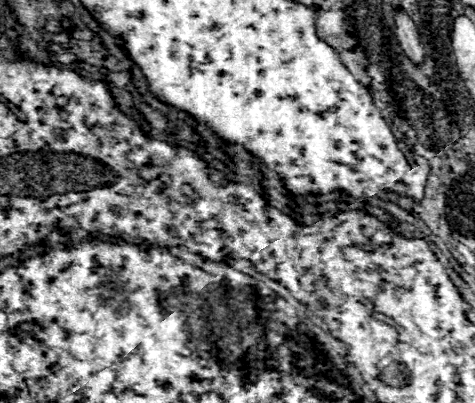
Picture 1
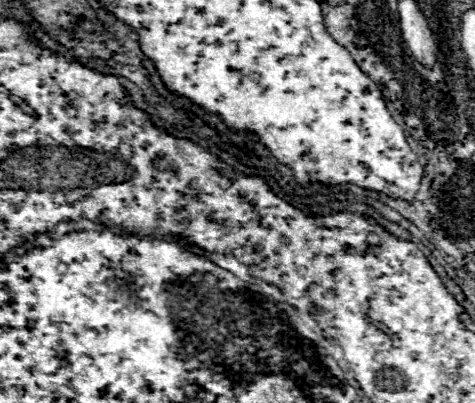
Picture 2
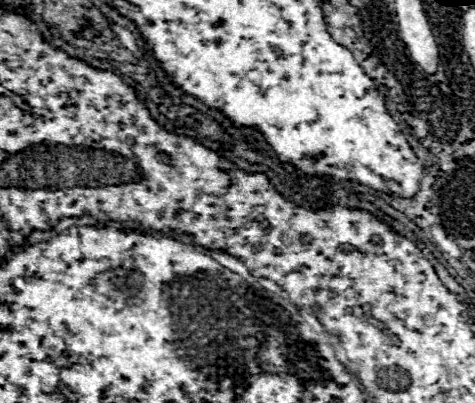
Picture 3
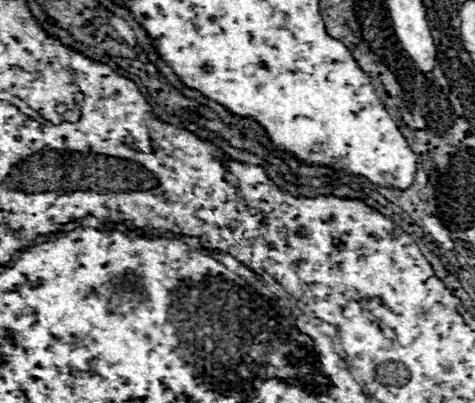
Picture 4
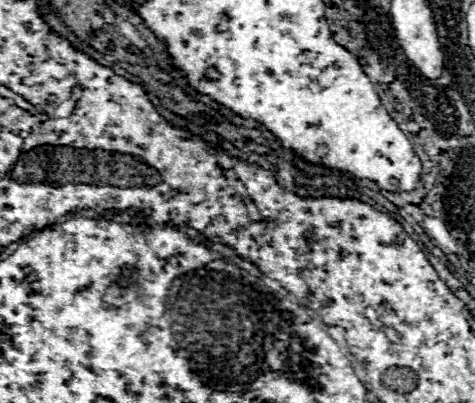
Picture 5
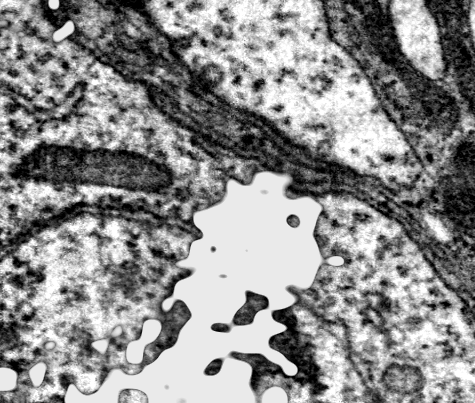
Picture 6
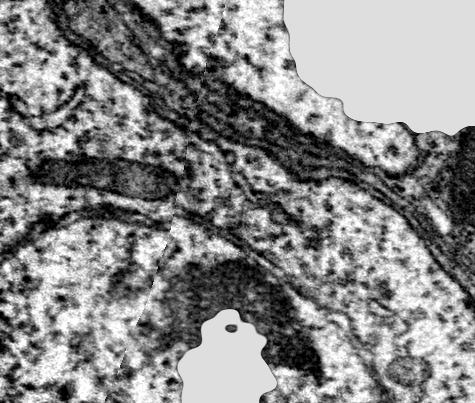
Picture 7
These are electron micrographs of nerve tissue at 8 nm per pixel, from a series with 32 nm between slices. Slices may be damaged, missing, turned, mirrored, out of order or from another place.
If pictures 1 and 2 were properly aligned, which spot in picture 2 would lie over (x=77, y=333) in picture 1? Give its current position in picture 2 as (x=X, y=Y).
(x=85, y=328)

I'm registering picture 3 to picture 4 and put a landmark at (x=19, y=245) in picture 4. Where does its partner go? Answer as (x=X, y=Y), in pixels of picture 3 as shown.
(x=14, y=239)

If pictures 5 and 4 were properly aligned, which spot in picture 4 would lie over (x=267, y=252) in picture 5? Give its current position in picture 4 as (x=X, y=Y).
(x=262, y=246)

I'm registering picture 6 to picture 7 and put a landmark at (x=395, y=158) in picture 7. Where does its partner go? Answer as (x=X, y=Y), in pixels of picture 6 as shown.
(x=392, y=166)

